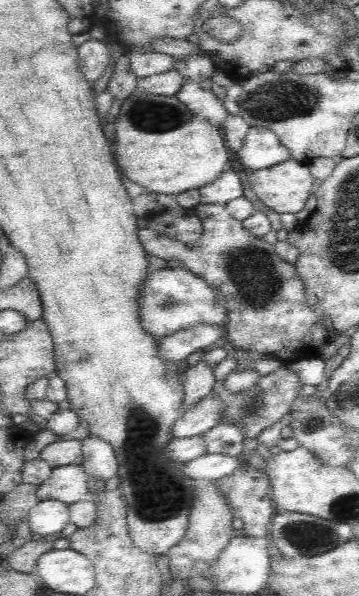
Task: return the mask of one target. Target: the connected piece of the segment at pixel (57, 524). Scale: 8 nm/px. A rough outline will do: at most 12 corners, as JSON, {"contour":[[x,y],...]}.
{"contour":[[41,500],[27,516],[35,538],[70,523],[68,505]]}

